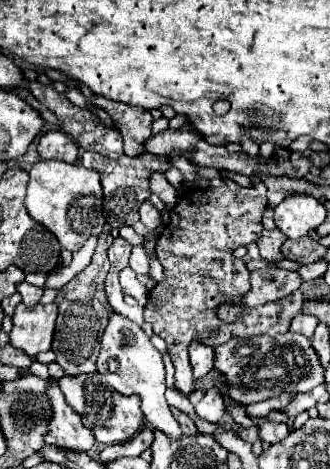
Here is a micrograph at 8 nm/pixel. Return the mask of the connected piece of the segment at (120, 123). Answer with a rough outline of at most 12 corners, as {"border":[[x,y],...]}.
{"border":[[105,97],[103,109],[123,135],[125,155],[137,157],[151,137],[151,113]]}

